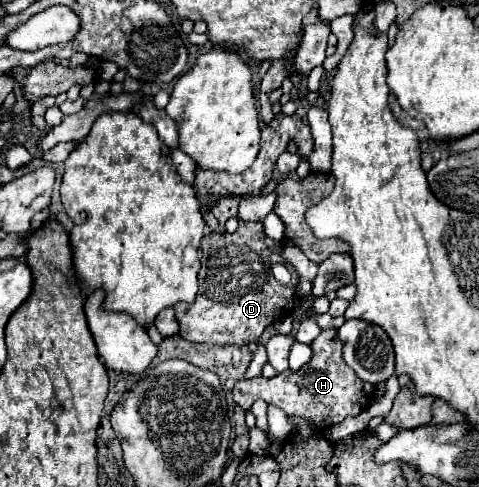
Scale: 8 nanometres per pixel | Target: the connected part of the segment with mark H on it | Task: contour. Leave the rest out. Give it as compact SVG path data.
M324 330L314 342L314 360L306 364L300 372L282 372L270 380L256 376L256 378L242 378L236 382L232 396L234 402L242 410L250 410L250 406L256 402L256 398L266 400L268 404L274 404L282 408L288 416L300 416L308 420L316 430L330 428L338 422L342 422L346 416L358 416L370 402L374 386L360 380L344 362L342 358L342 344L336 330Z

